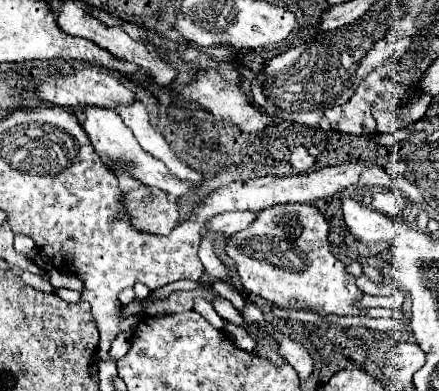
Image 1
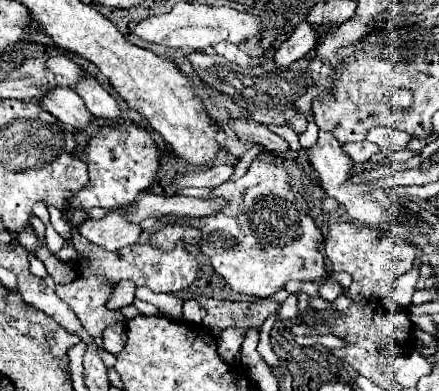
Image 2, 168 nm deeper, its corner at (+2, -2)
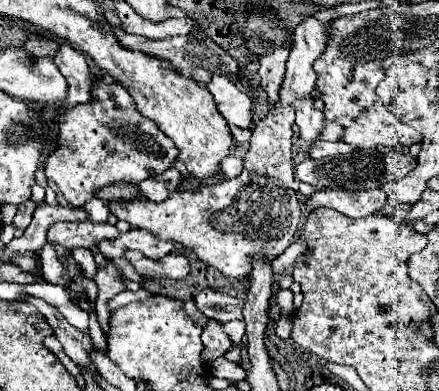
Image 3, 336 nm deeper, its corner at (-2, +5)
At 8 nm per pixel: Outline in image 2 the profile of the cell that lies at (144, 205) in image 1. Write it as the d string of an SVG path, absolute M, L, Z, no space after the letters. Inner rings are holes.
M112 212L102 220L86 220L86 224L80 224L78 232L92 244L98 244L106 250L120 250L136 244L142 230L138 224L132 224L120 216L120 212Z

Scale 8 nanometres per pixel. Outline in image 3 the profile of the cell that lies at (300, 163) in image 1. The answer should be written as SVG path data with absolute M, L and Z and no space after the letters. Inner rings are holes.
M214 75L210 83L206 83L208 91L214 95L216 107L228 125L236 125L240 129L254 127L252 121L252 97L248 97L242 89L238 89L230 79Z

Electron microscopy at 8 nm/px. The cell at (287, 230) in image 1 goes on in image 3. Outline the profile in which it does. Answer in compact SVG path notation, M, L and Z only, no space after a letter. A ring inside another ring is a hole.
M314 13L306 15L302 23L294 29L294 45L292 53L286 63L286 75L280 89L280 99L276 105L270 107L268 115L260 119L252 131L250 147L244 155L244 171L238 177L222 179L212 185L202 185L196 191L176 191L166 201L154 203L154 201L130 201L128 205L112 205L110 211L118 217L128 221L132 227L148 229L156 233L160 239L172 239L176 243L182 243L184 247L192 249L202 261L216 267L222 275L234 277L234 279L248 279L252 271L252 263L256 255L262 255L266 263L272 263L278 255L282 255L296 237L296 231L302 227L302 205L298 201L296 189L294 189L294 165L292 165L292 125L294 125L294 107L292 103L296 99L308 99L314 91L314 61L324 53L326 41L330 39L330 25L332 21L318 21Z

